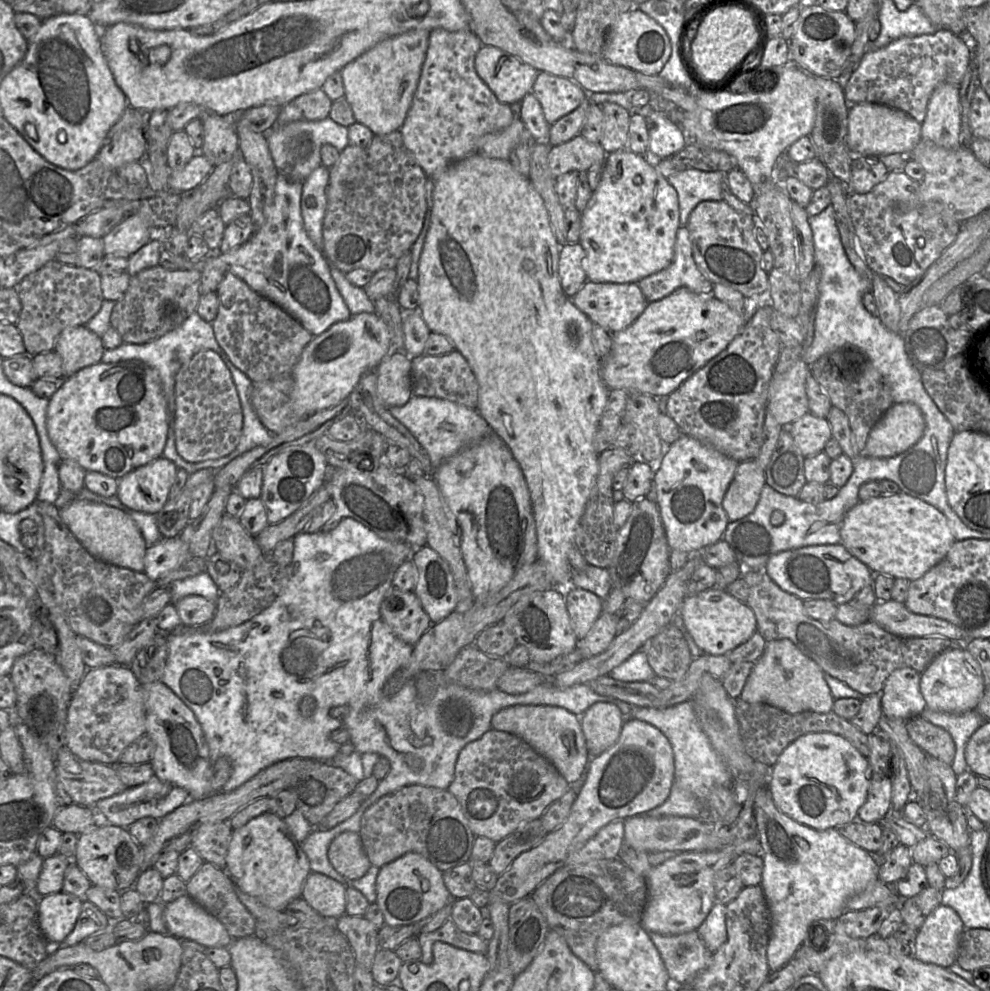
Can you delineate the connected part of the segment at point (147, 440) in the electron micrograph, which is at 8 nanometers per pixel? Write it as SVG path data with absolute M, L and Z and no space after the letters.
M127 360L116 363L102 363L85 367L70 377L60 381L57 391L48 401L46 427L50 441L58 451L61 459L76 461L86 471L96 471L115 479L162 456L169 428L169 413L158 373L140 360Z

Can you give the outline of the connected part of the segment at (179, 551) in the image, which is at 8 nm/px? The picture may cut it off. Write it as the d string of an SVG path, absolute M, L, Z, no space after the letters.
M179 536L162 537L146 550L144 572L152 580L181 566L191 557L189 546Z

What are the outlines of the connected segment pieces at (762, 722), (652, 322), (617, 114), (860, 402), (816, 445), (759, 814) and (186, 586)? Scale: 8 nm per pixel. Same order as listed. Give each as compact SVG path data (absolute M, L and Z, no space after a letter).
M740 697L734 700L734 703L740 737L747 754L768 766L773 766L785 748L794 740L811 732L831 732L841 735L866 758L870 754L868 735L859 730L850 720L838 716L833 711L828 713L805 711L790 714L769 704L745 702Z
M680 288L656 302L648 303L644 312L625 330L613 334L609 355L602 359L601 377L610 390L641 393L655 398L666 398L688 377L704 367L720 354L741 332L749 319L748 313L740 313L712 295L696 294Z
M604 103L601 109L604 115L602 148L607 155L627 149L630 112L616 103Z
M843 347L823 355L811 365L811 374L828 395L832 406L847 415L853 439L861 453L873 426L894 404L888 384L865 354L855 347Z
M810 412L790 424L788 429L804 457L822 452L832 437L827 418L816 417Z
M768 786L758 789L753 808L764 862L760 886L771 921L767 961L770 972L775 972L792 959L813 922L836 920L846 911L849 898L879 879L880 862L842 836L837 828L815 830L782 813L774 804Z
M206 571L181 580L175 580L169 585L171 600L173 604L191 594L201 595L216 603L220 595L220 590Z

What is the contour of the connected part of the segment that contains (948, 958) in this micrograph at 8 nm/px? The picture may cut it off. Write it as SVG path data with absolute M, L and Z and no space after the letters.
M940 904L917 932L913 943L914 957L924 963L948 968L956 962L965 929L955 910Z

